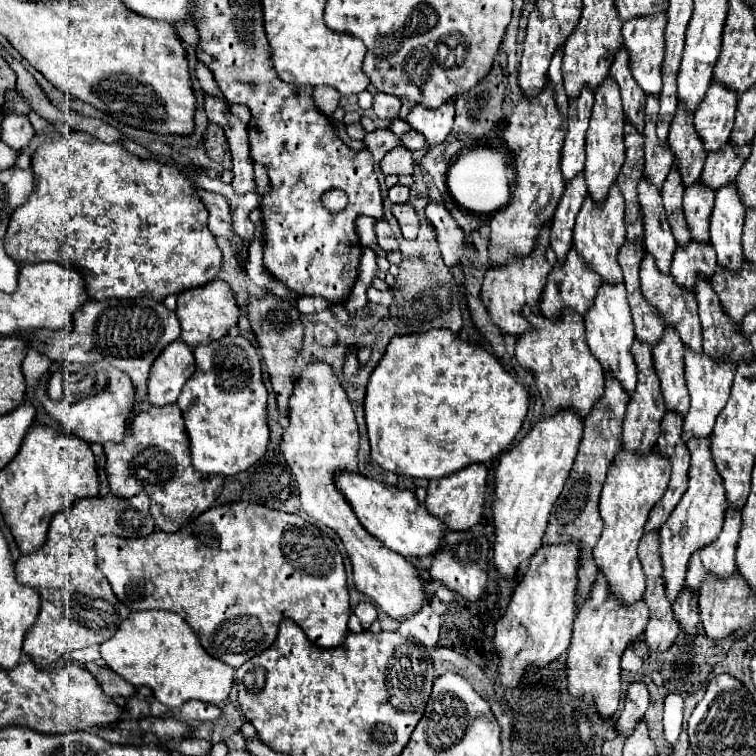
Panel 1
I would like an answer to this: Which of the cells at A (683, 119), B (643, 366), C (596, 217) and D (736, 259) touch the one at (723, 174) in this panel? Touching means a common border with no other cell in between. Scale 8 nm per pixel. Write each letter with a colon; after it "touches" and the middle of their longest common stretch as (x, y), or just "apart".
A: touches (703, 166)
B: apart
C: apart
D: touches (725, 184)

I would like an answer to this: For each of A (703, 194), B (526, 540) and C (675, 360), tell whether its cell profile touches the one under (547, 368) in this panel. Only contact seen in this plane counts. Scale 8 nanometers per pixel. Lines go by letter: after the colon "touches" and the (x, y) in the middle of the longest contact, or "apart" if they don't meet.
A: apart
B: touches (565, 408)
C: apart

